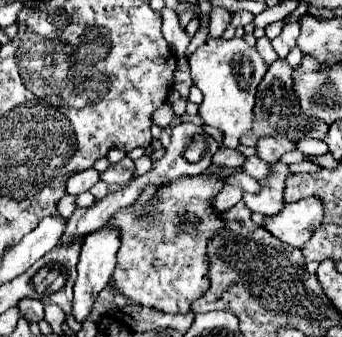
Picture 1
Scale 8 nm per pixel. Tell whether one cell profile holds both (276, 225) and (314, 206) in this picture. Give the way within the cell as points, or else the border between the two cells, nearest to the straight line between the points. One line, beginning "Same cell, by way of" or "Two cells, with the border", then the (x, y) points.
Same cell, by way of (296, 216)

